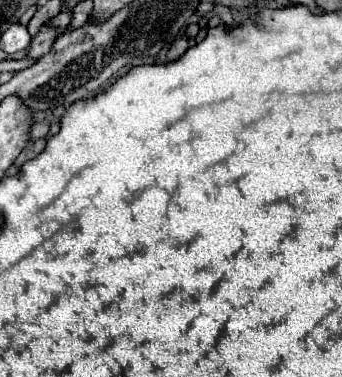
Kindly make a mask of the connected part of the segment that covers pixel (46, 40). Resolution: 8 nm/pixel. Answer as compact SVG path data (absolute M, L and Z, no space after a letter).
M44 25L44 27L40 29L40 33L34 37L34 41L32 41L32 45L30 45L30 53L28 53L28 57L40 59L42 55L46 55L46 53L52 49L56 37L58 37L56 27L52 27L52 25Z

